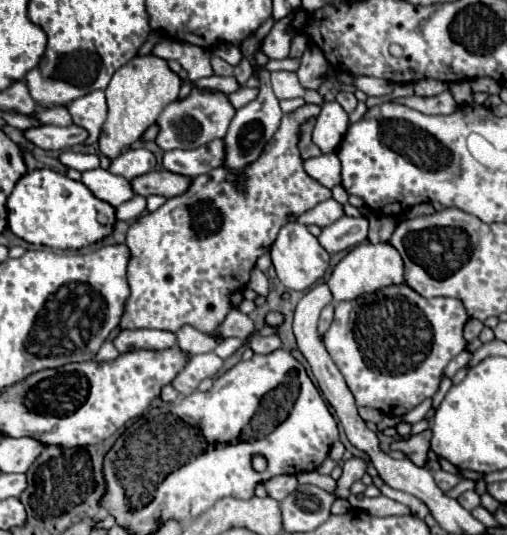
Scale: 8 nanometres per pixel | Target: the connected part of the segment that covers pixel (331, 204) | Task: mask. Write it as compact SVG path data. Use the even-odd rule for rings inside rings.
M333 198L325 200L325 202L319 202L315 208L307 210L305 214L299 216L297 222L301 222L303 226L311 226L311 224L317 224L321 228L333 224L335 220L339 220L343 216L343 206L339 202L335 202Z

